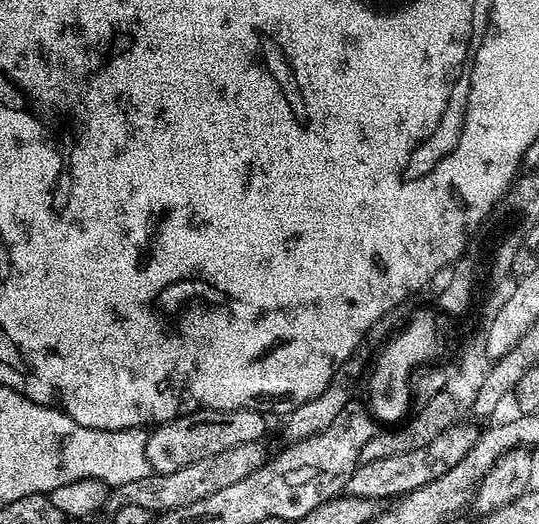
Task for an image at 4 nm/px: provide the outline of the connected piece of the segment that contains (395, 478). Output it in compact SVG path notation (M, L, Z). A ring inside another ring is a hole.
M453 423L442 430L437 436L431 438L426 445L417 449L409 450L403 454L395 454L393 457L379 458L377 461L367 461L358 463L356 468L344 481L344 491L350 496L362 496L374 502L380 500L388 501L390 498L400 498L407 492L414 492L427 482L439 478L463 458L475 446L475 442L480 438L482 429L476 428L473 424Z

